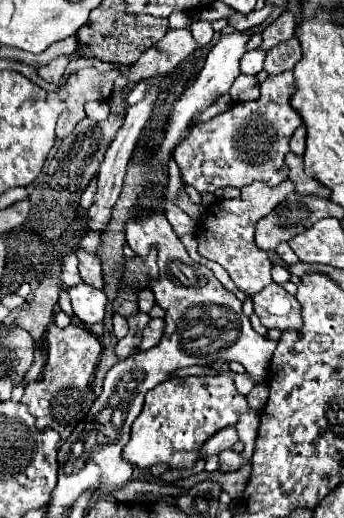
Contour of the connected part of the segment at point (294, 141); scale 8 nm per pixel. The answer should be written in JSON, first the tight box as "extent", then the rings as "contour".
{"extent":[291,126,305,156],"contour":[[[299,126],[291,138],[291,152],[297,156],[303,156],[305,152],[305,128]]]}

